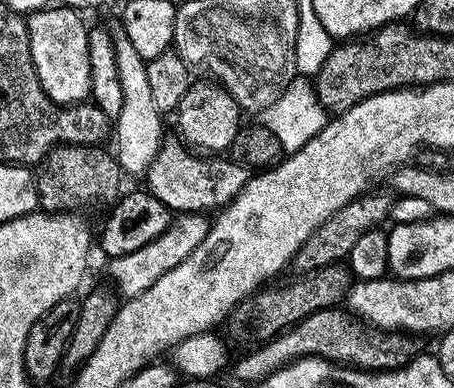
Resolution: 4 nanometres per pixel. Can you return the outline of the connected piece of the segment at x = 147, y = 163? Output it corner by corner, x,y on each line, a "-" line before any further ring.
122,24
112,25
110,31
117,52
117,68
121,72
121,88
125,88
125,108
121,108
121,116
113,130
114,141
119,141
117,157
124,175
143,176
150,170
153,160
165,145
165,137
163,138
165,118
160,114
157,104
153,104
147,62
139,55
137,48
133,48
133,40
129,40

